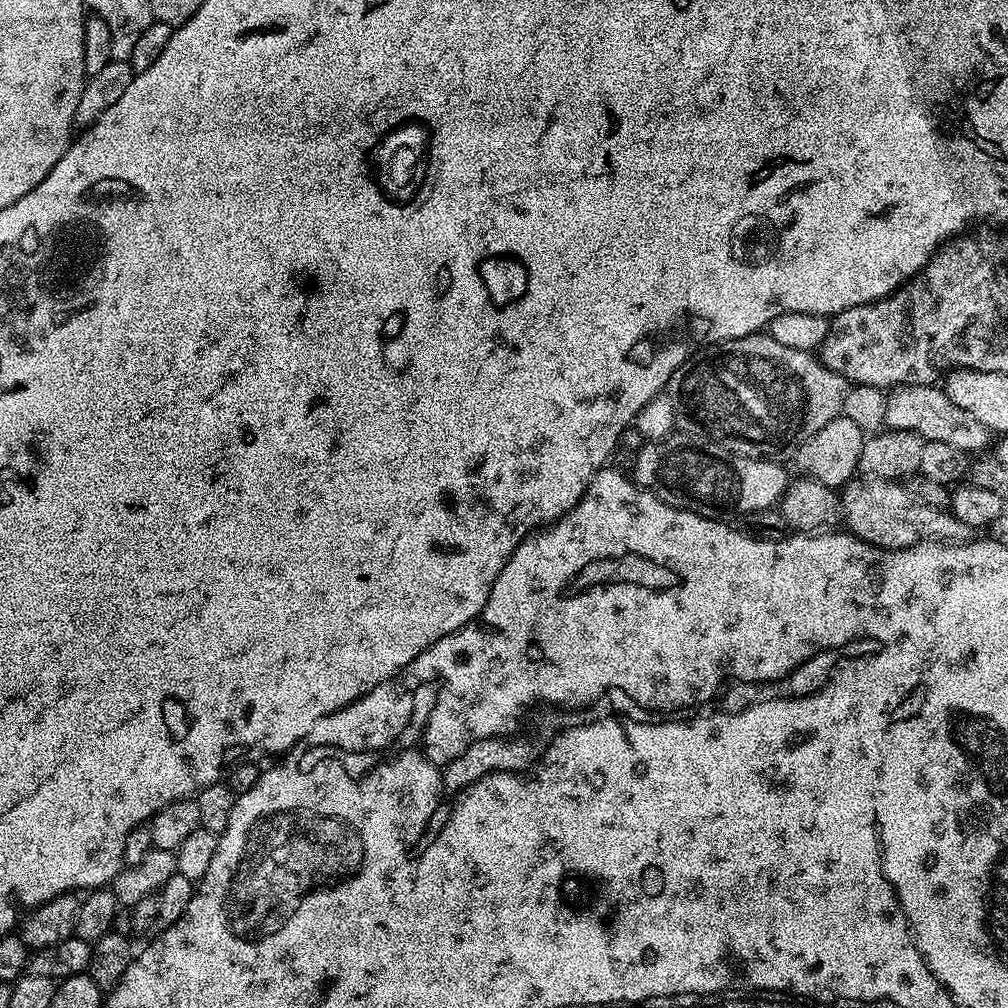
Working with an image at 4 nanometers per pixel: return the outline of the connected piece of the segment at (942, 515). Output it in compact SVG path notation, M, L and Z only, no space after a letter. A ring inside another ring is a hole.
M864 478L861 484L852 482L843 489L842 509L847 531L874 544L878 548L911 548L922 540L945 542L967 542L973 539L974 530L966 526L951 511L931 508L916 500L903 483L895 480ZM848 522L848 524L847 524Z

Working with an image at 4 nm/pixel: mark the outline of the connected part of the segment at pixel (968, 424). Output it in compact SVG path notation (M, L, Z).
M906 384L897 387L888 396L884 423L889 429L917 432L925 442L946 442L948 446L969 454L983 453L980 451L987 446L990 439L988 428L982 426L978 418L966 414L962 406L954 406L943 387L931 384Z

